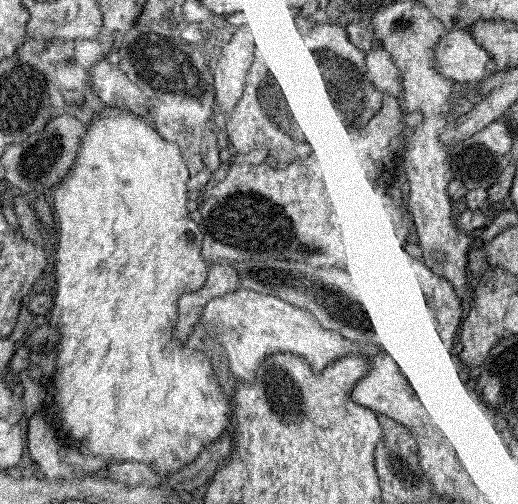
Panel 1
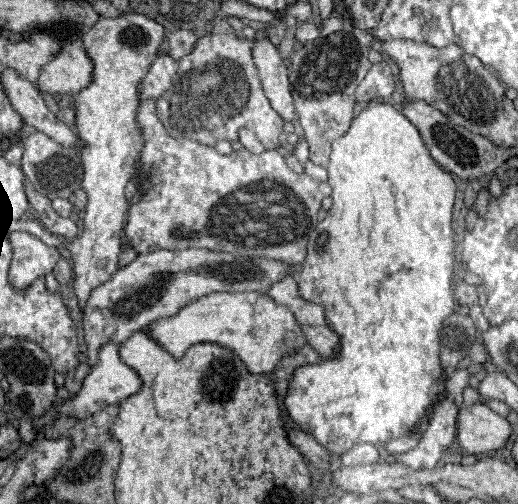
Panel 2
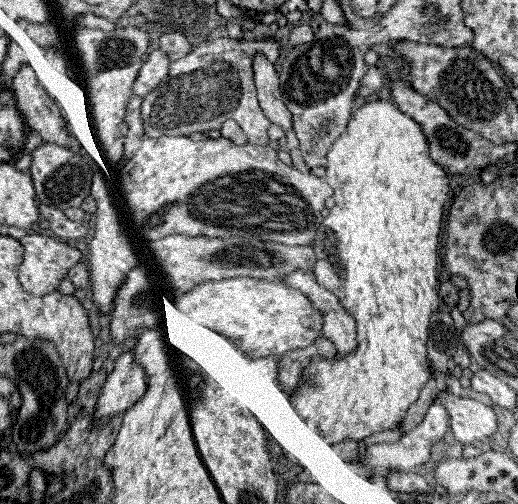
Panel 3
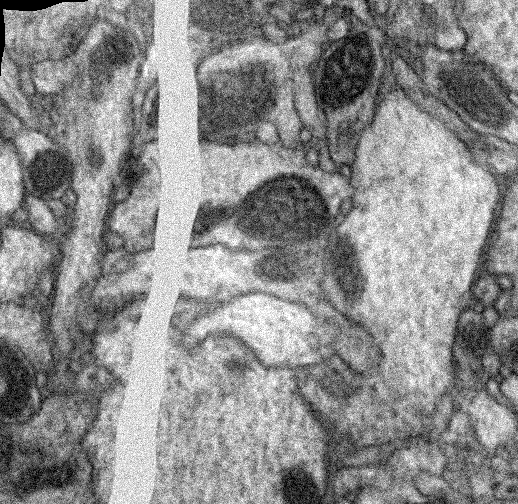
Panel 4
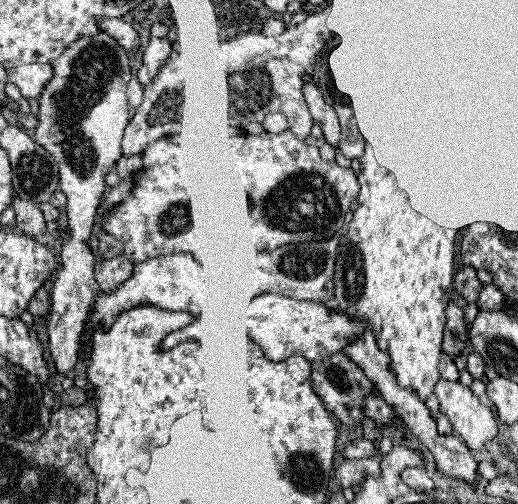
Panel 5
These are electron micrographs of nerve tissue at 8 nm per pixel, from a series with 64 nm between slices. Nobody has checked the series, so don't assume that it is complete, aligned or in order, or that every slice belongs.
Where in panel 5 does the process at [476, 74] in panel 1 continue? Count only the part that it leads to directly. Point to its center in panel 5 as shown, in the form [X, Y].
[30, 79]

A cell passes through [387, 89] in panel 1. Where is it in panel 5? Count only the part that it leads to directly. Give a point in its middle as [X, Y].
[160, 50]

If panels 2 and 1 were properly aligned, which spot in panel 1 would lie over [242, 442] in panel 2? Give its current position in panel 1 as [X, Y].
[268, 454]

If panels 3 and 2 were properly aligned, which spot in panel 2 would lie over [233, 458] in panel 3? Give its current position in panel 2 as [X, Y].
[258, 446]

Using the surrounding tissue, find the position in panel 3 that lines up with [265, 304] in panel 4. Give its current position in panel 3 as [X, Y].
[249, 290]

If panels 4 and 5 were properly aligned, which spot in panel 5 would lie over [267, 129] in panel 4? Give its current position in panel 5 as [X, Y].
[278, 122]

